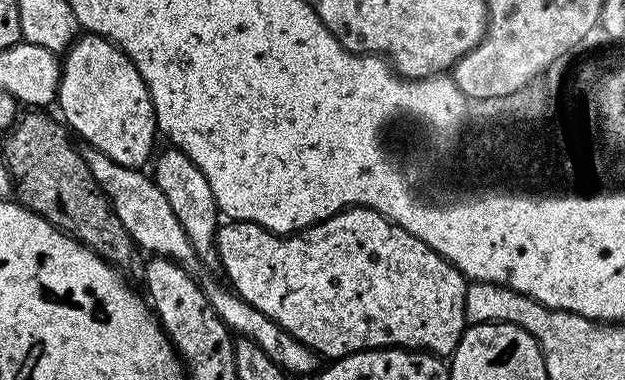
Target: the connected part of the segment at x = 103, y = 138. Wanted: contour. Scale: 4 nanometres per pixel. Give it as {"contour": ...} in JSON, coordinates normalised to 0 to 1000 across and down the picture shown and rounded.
{"contour":[[[165,97],[133,100],[139,103],[112,116],[99,168],[101,205],[94,213],[91,282],[101,289],[106,332],[120,355],[134,355],[144,384],[157,387],[176,418],[222,424],[216,418],[240,411],[251,337],[235,216],[206,147],[182,113]]]}

